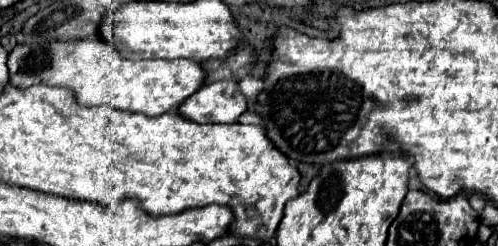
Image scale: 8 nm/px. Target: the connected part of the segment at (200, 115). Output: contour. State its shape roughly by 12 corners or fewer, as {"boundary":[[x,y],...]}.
{"boundary":[[233,80],[201,86],[179,114],[231,124],[247,100]]}

